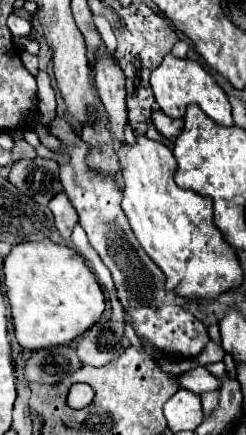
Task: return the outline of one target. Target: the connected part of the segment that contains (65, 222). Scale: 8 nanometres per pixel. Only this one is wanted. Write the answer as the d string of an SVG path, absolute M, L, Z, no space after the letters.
M60 192L60 194L56 194L56 196L48 202L48 208L50 208L52 214L54 214L54 224L56 224L58 232L60 232L60 236L68 242L68 240L70 240L70 234L72 234L72 228L74 228L76 222L78 222L78 214L76 214L74 206L70 204L68 196L66 196L64 192Z

